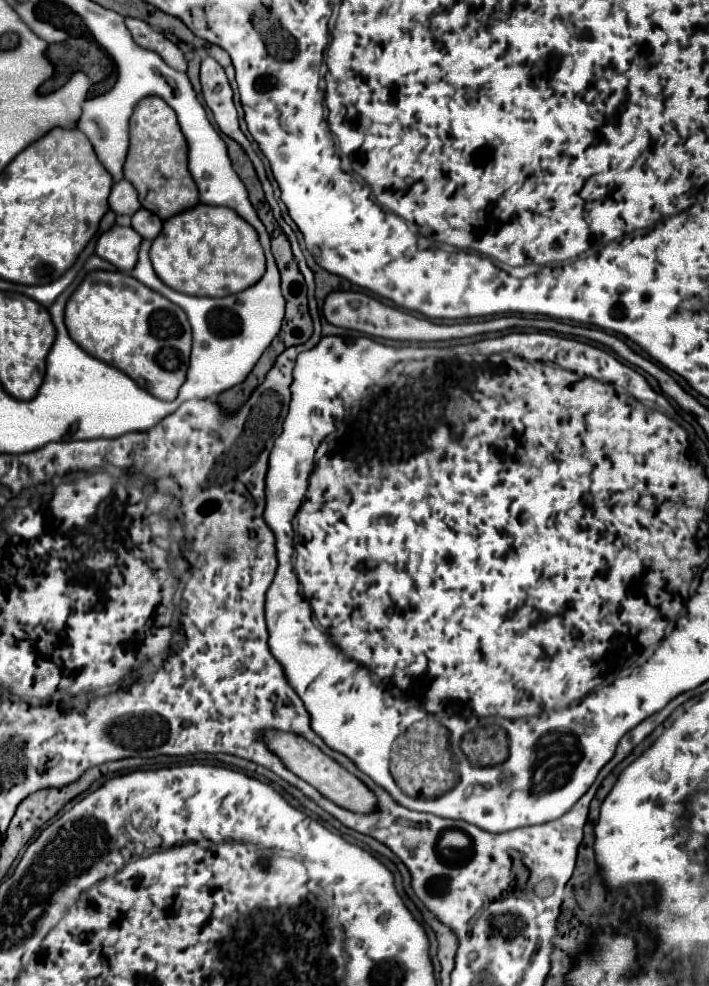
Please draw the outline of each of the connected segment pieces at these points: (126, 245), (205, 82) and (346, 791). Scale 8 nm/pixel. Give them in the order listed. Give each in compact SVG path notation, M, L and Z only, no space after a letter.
M114 225L110 231L102 233L96 243L96 255L112 263L118 271L132 271L138 261L142 237L132 227Z
M206 57L202 61L202 69L200 69L200 81L202 81L202 95L204 95L204 101L206 105L210 107L212 115L214 115L214 121L218 123L220 131L228 137L232 137L236 143L240 143L240 147L252 155L254 155L254 149L250 145L250 141L244 137L244 133L240 131L240 125L238 125L238 115L236 115L236 107L234 107L234 101L232 101L232 87L226 79L226 73L224 69L212 59L212 57Z
M264 731L264 743L284 763L288 771L296 773L300 779L310 783L314 789L318 789L324 797L328 797L342 809L348 809L352 813L374 813L378 809L376 795L358 777L348 773L340 763L336 763L326 753L322 753L316 745L304 741L304 737L296 733L284 733L284 731Z

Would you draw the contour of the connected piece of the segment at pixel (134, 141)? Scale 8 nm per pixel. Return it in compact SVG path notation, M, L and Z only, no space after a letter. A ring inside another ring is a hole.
M142 99L130 119L130 151L124 165L124 177L132 181L144 209L156 213L162 221L180 211L196 207L198 189L188 171L188 143L178 125L176 113L164 99Z

